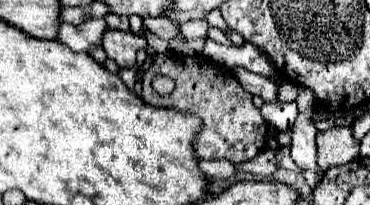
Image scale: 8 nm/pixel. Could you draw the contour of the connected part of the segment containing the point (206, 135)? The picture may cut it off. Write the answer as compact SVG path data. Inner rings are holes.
M158 54L152 66L142 76L142 100L156 108L174 108L202 120L202 130L194 138L194 152L198 160L228 160L246 162L252 160L266 146L268 126L260 116L260 110L252 104L252 94L246 92L230 70L216 66L204 56L182 56L182 54ZM154 76L170 76L176 88L170 96L160 96L152 90Z

